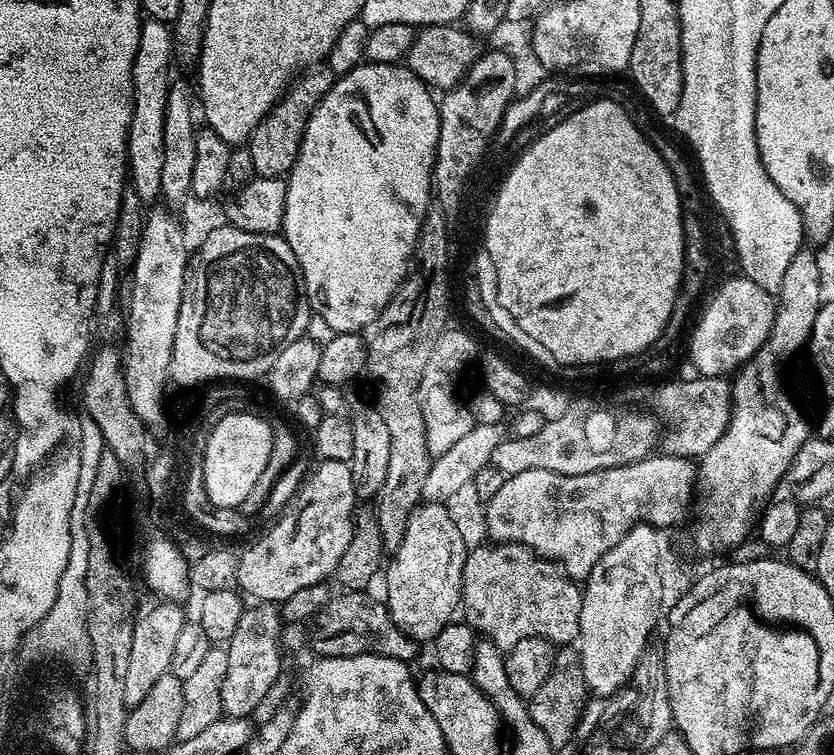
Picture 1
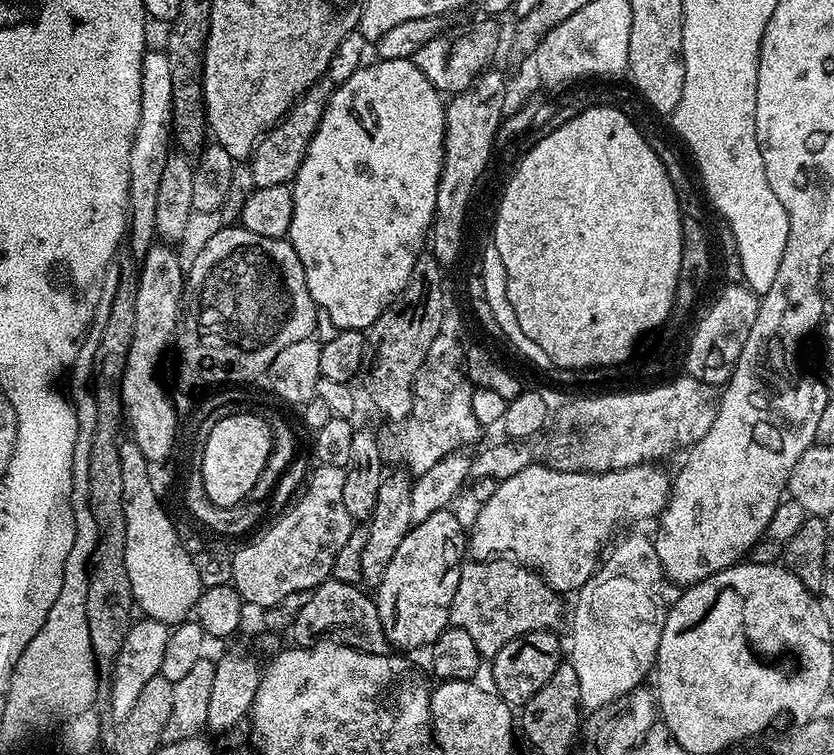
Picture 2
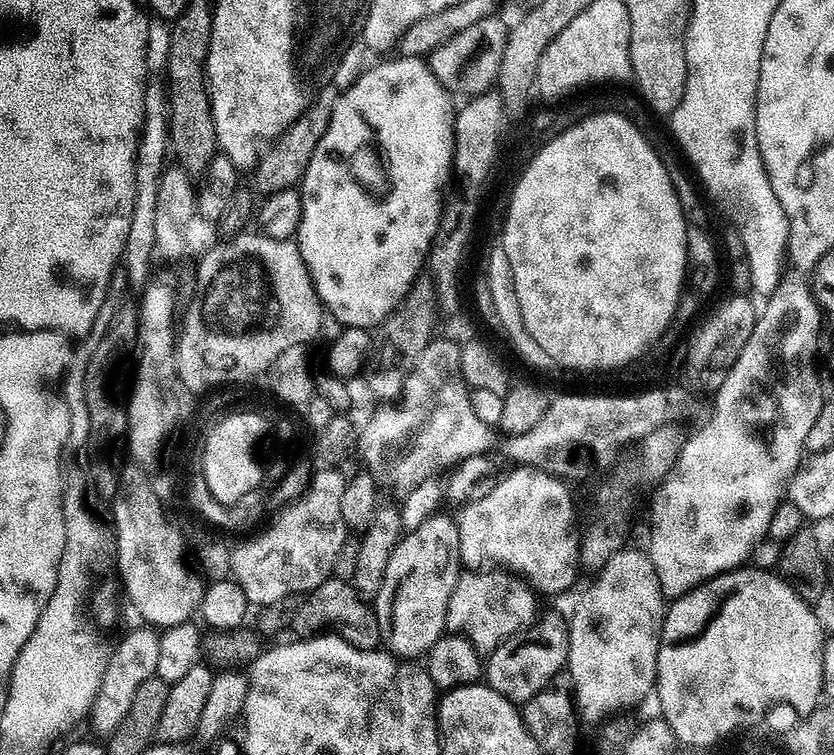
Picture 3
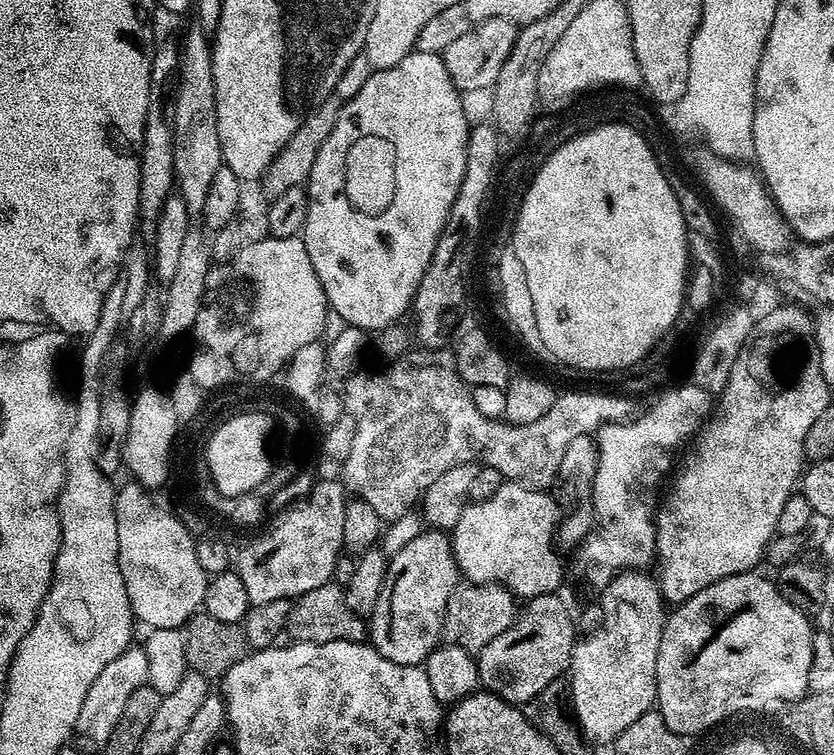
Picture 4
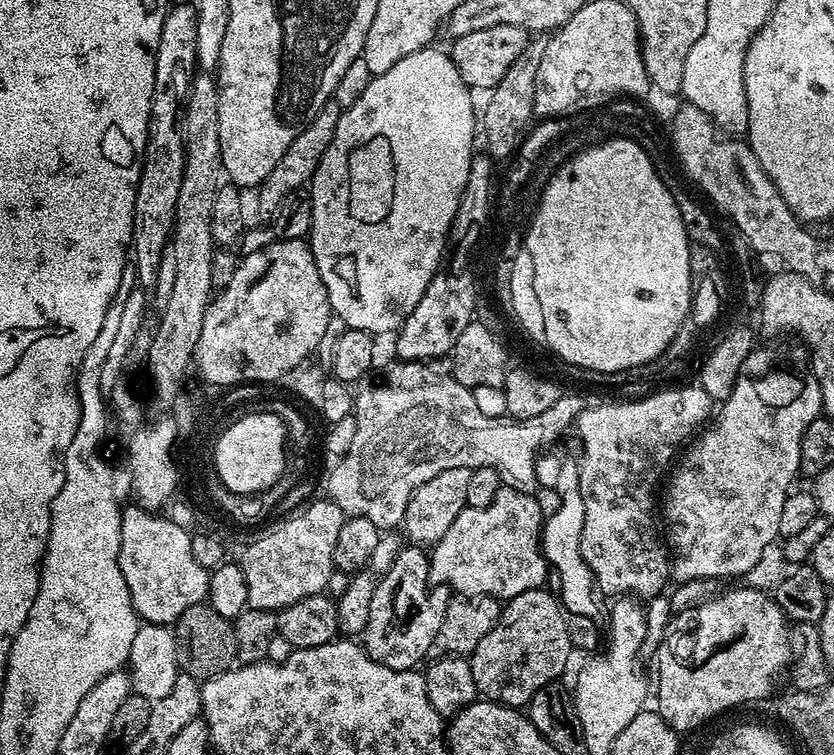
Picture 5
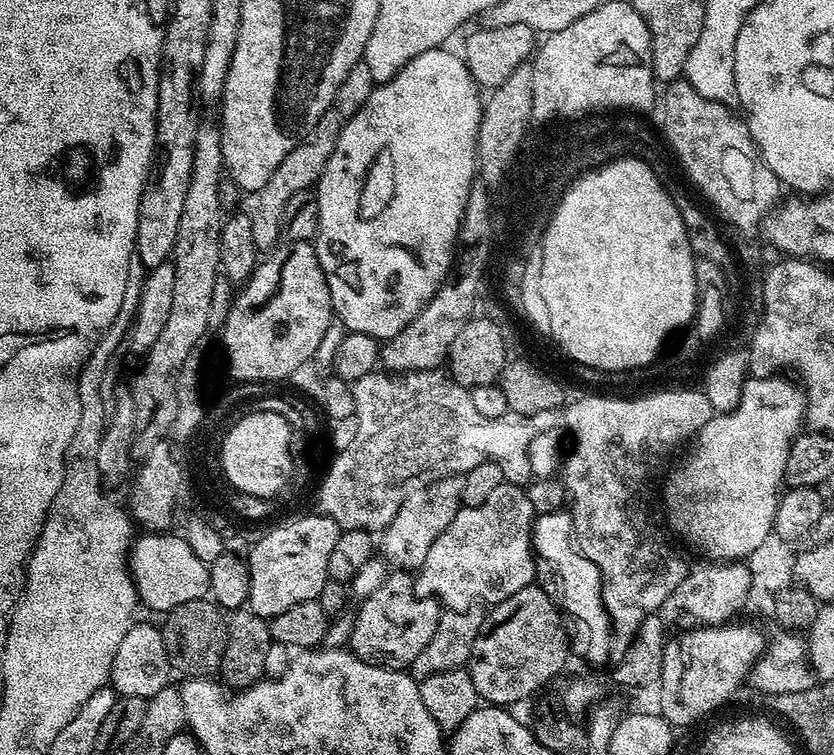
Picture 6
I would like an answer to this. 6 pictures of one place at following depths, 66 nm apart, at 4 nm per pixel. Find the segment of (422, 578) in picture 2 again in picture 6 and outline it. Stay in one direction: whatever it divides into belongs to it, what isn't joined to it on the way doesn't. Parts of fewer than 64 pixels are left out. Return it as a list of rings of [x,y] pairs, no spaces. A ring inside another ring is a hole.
[[[408,570],[389,571],[382,586],[364,598],[359,606],[360,612],[355,613],[351,652],[362,662],[397,670],[407,669],[414,658],[426,650],[426,642],[430,642],[438,630],[442,611],[440,601],[416,593],[413,573]]]

